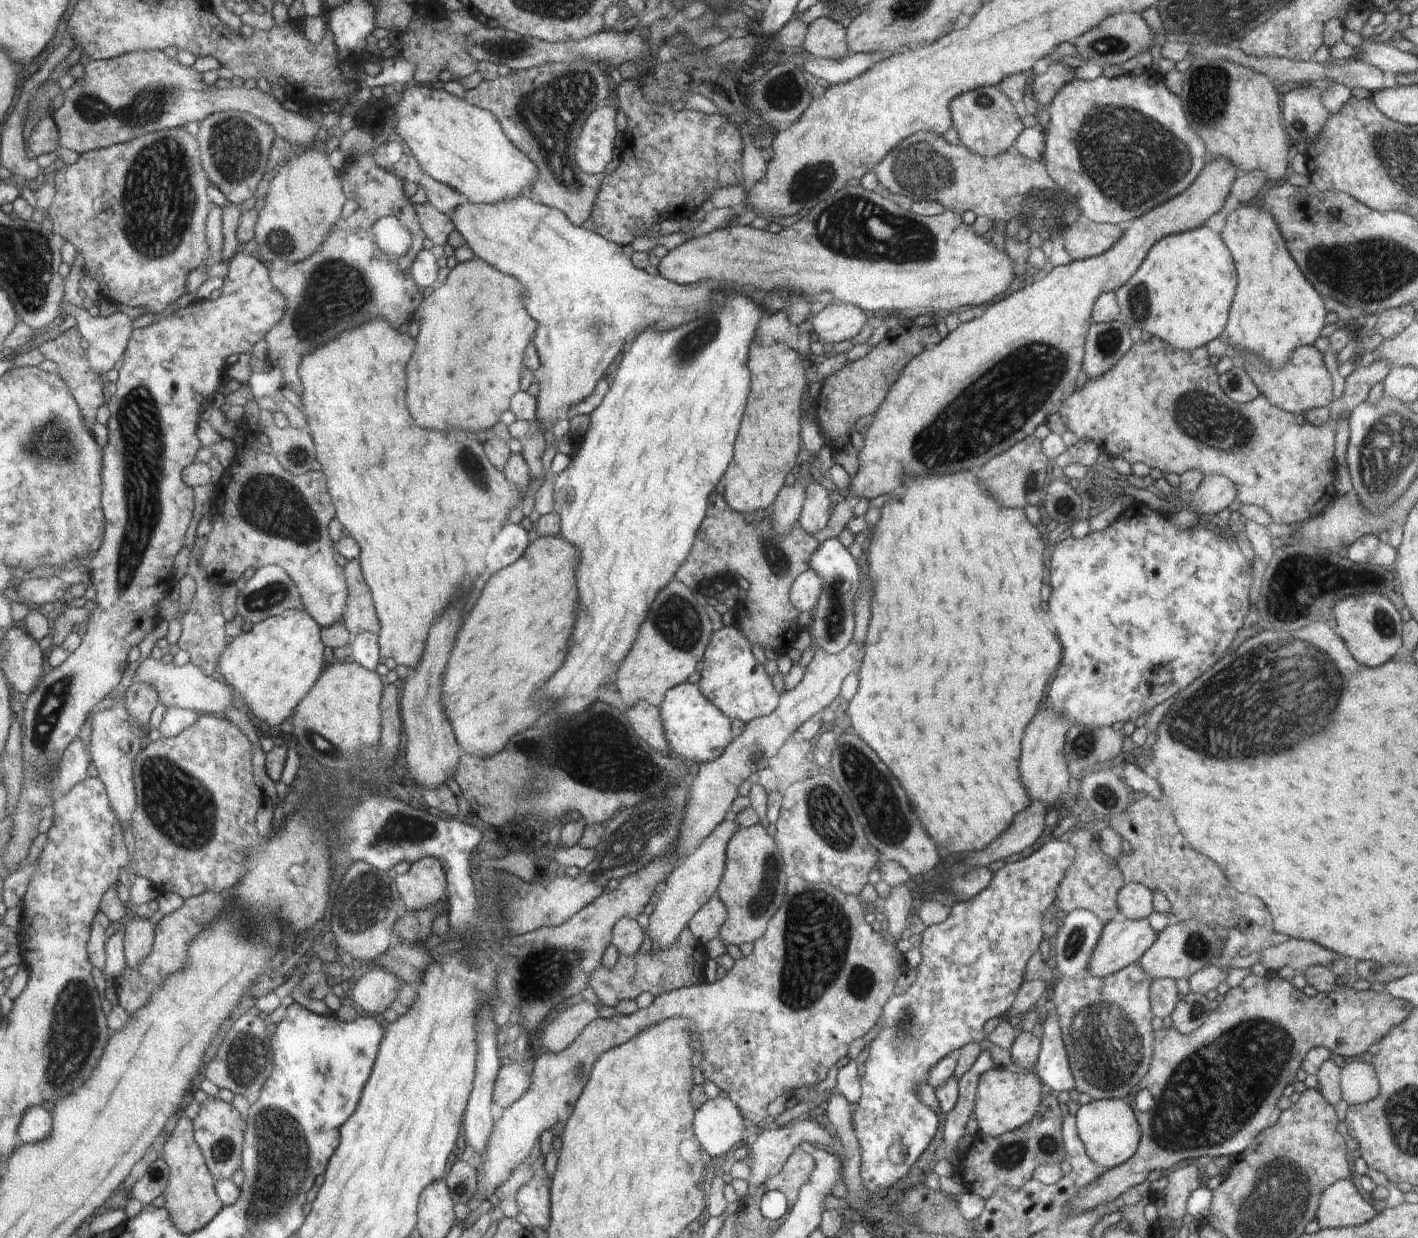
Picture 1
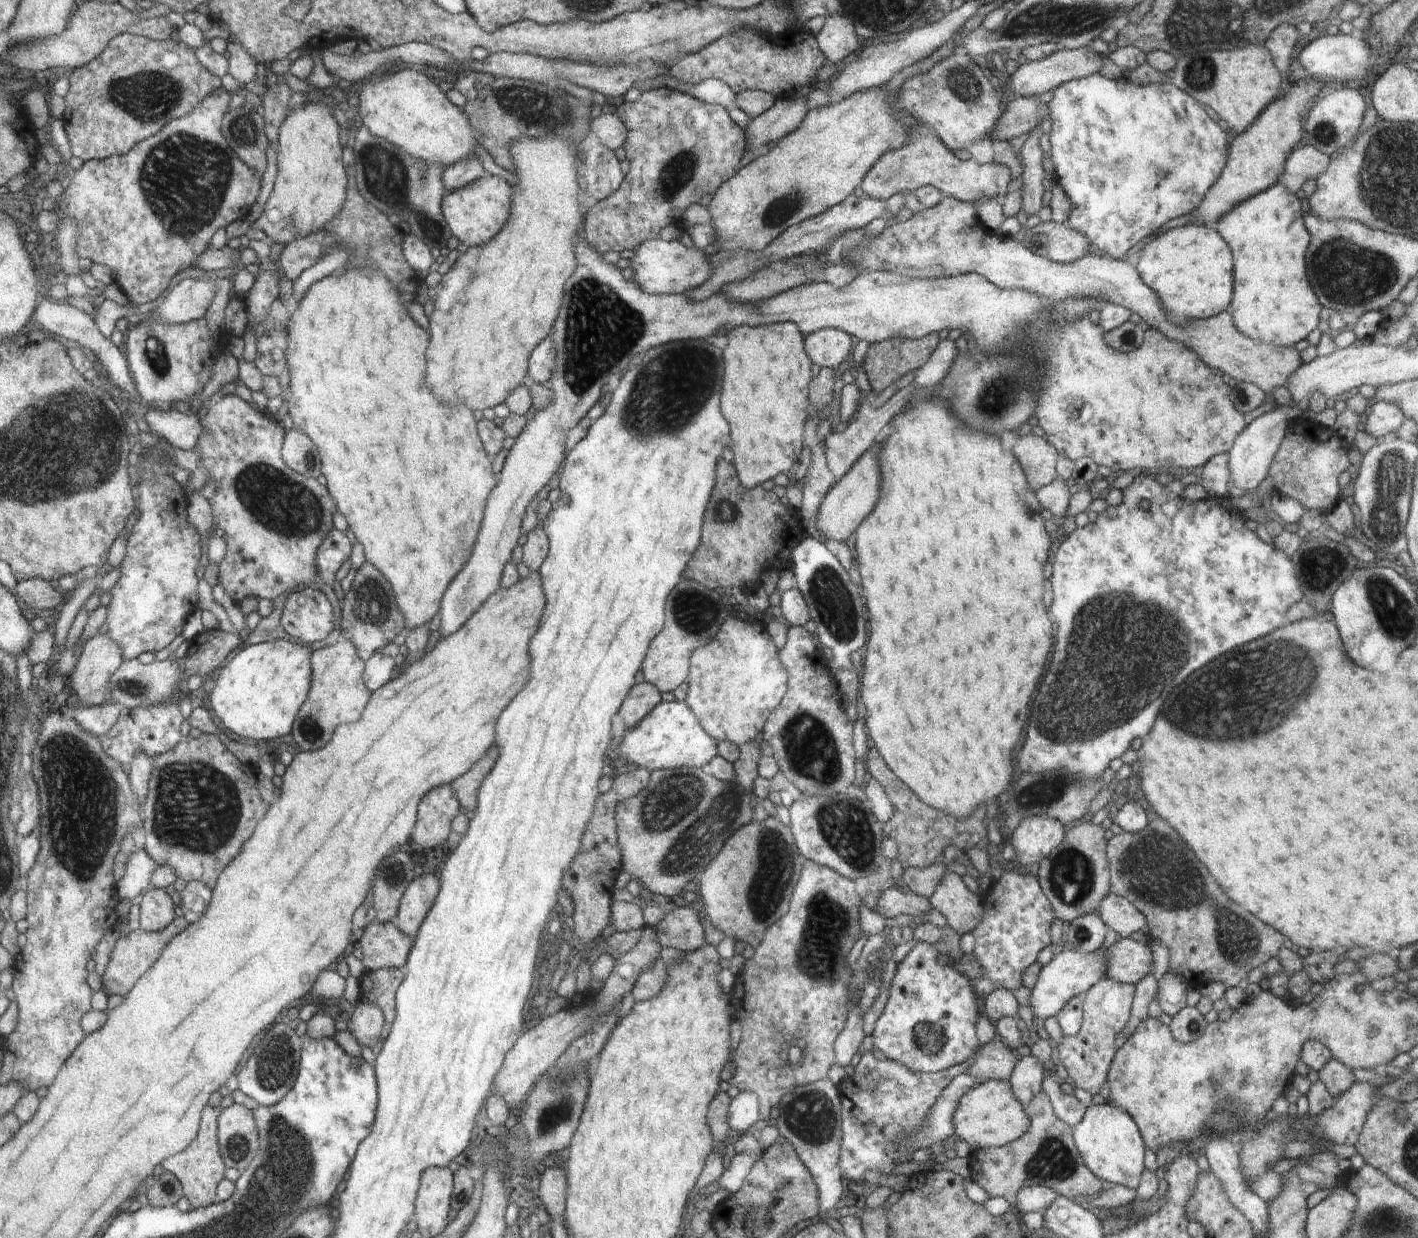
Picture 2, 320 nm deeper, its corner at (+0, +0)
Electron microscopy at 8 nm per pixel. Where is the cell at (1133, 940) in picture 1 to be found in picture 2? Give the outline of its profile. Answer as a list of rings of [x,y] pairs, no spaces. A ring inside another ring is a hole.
[[[1107,945],[1094,953],[1081,953],[1074,948],[1066,947],[1065,951],[1054,955],[1050,963],[1042,966],[1038,973],[1035,987],[1031,990],[1029,1004],[1037,1018],[1050,1018],[1071,998],[1085,992],[1100,979],[1106,977]]]

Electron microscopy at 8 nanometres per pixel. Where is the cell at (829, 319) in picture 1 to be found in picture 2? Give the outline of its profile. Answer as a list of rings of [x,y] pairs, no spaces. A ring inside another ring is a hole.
[[[828,327],[806,335],[804,348],[815,365],[837,369],[852,350],[852,338],[846,331]]]

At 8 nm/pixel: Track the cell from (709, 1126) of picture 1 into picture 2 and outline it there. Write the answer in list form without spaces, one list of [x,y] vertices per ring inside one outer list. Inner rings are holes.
[[[740,1091],[731,1099],[728,1111],[730,1133],[742,1135],[759,1120],[759,1098],[757,1092]]]

